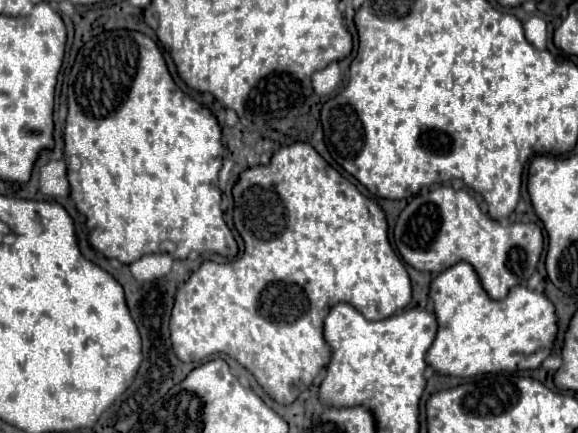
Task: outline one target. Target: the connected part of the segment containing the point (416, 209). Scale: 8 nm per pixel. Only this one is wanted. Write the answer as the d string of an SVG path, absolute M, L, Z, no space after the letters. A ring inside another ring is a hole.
M438 187L426 195L414 197L398 215L394 225L394 243L402 259L418 271L438 273L460 261L470 263L490 299L504 299L512 287L522 285L532 277L544 249L538 225L500 225L480 211L470 193L454 191L452 187Z

